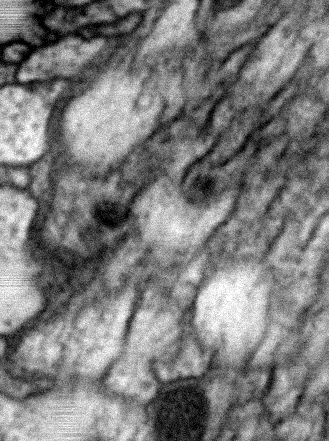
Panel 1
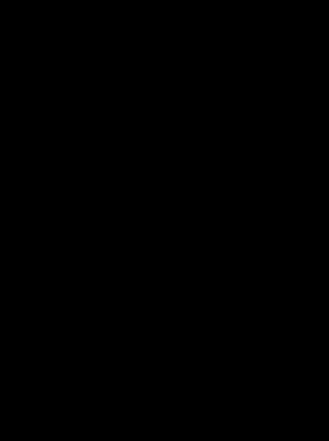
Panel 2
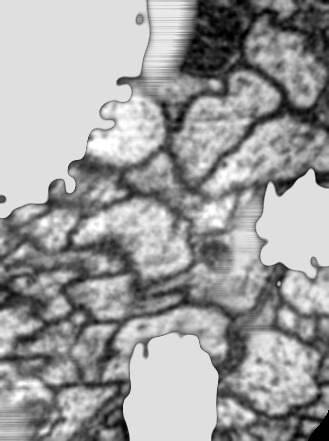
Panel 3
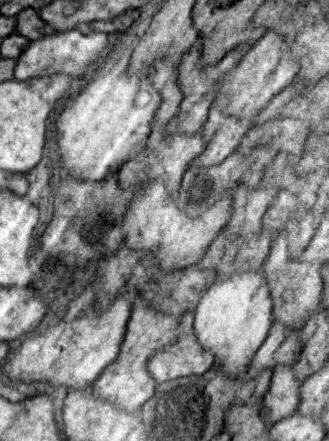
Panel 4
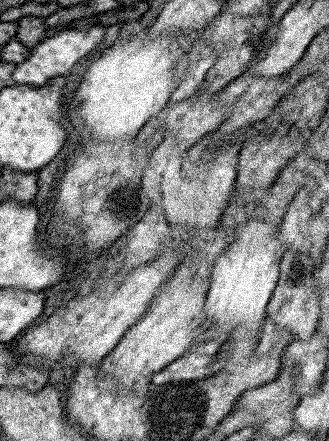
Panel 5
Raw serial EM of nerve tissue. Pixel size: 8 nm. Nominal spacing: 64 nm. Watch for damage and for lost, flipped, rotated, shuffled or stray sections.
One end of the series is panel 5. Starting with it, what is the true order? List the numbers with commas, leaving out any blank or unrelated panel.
5, 3, 1, 4

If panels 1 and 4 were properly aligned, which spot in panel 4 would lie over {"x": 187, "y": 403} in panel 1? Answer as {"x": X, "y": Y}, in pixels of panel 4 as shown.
{"x": 188, "y": 399}

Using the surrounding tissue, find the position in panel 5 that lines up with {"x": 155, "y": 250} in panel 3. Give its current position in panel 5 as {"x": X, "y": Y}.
{"x": 169, "y": 191}

